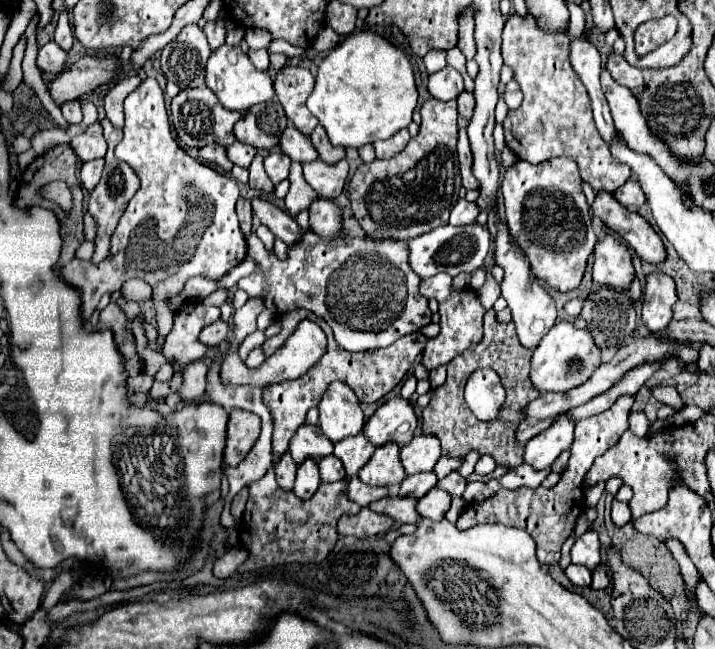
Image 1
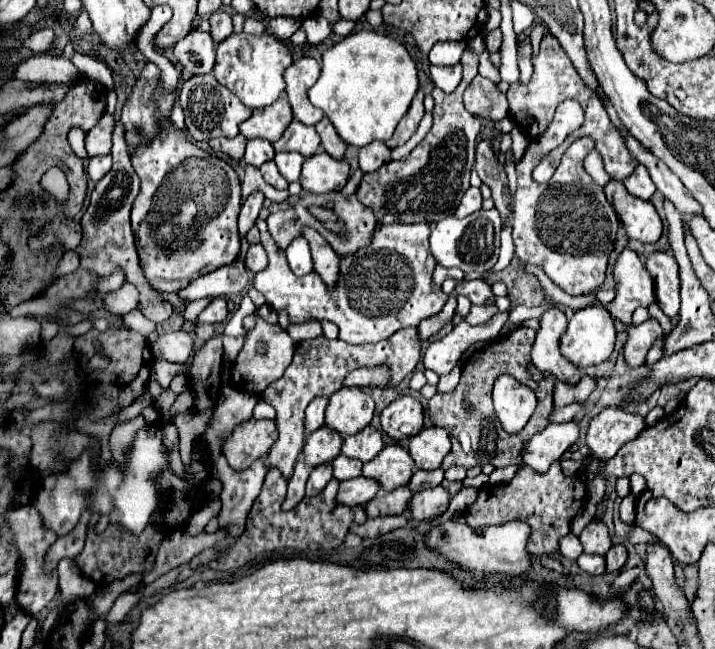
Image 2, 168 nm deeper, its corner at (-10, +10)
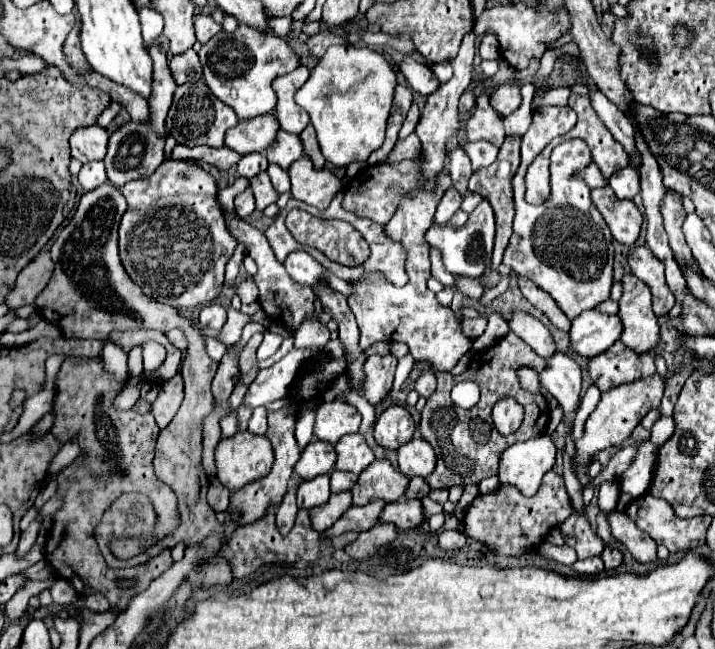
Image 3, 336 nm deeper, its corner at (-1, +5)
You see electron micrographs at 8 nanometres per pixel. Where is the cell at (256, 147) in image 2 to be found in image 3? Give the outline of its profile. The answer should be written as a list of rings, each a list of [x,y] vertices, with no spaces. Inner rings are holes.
[[[247,153],[241,157],[241,161],[237,163],[237,171],[241,177],[253,177],[259,171],[267,169],[267,159],[261,153]]]

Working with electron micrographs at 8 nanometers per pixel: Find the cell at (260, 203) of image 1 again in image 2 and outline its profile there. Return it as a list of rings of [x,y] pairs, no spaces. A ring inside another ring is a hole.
[[[304,228],[304,238],[310,242],[312,248],[312,260],[314,260],[314,270],[320,274],[324,284],[328,288],[334,288],[340,276],[340,258],[332,250],[332,246],[316,232],[310,228]]]

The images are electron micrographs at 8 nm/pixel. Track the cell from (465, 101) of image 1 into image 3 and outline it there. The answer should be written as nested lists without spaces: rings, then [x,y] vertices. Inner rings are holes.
[[[467,89],[459,99],[459,111],[469,113],[473,111],[473,107],[475,107],[475,95],[473,95],[473,89]]]

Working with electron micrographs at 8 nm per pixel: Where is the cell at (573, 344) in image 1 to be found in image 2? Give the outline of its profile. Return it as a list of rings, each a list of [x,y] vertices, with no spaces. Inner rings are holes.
[[[590,306],[574,312],[568,330],[560,340],[562,354],[576,366],[594,366],[604,362],[616,340],[616,326],[604,306]]]

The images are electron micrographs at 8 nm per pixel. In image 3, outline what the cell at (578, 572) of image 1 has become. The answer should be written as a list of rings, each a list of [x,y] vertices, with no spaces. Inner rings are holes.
[[[589,557],[583,561],[575,561],[573,569],[577,575],[599,575],[603,573],[603,561],[601,557]]]

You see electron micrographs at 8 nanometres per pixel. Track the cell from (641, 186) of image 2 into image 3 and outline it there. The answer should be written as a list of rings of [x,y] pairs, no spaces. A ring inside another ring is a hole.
[[[629,165],[611,175],[609,185],[619,199],[633,199],[639,193],[639,171]]]

